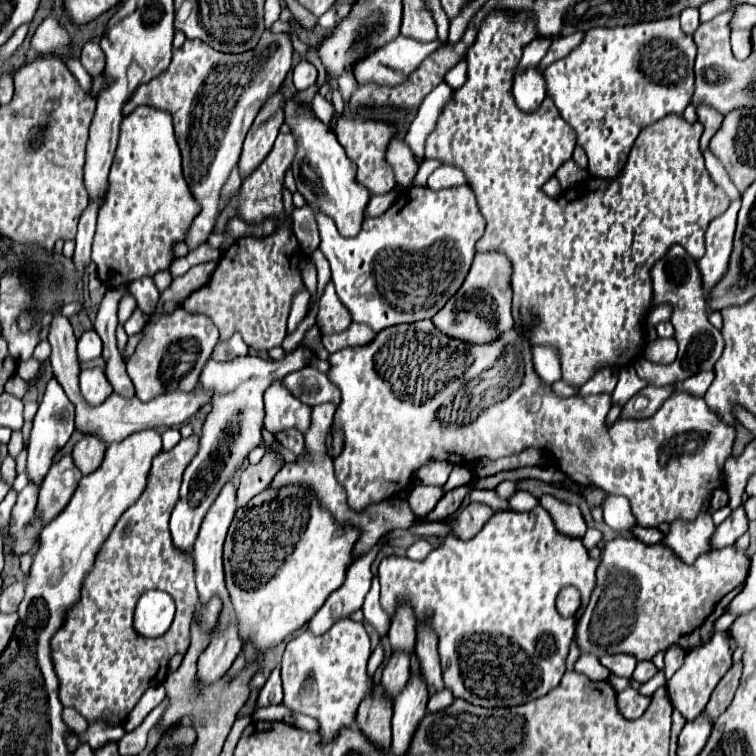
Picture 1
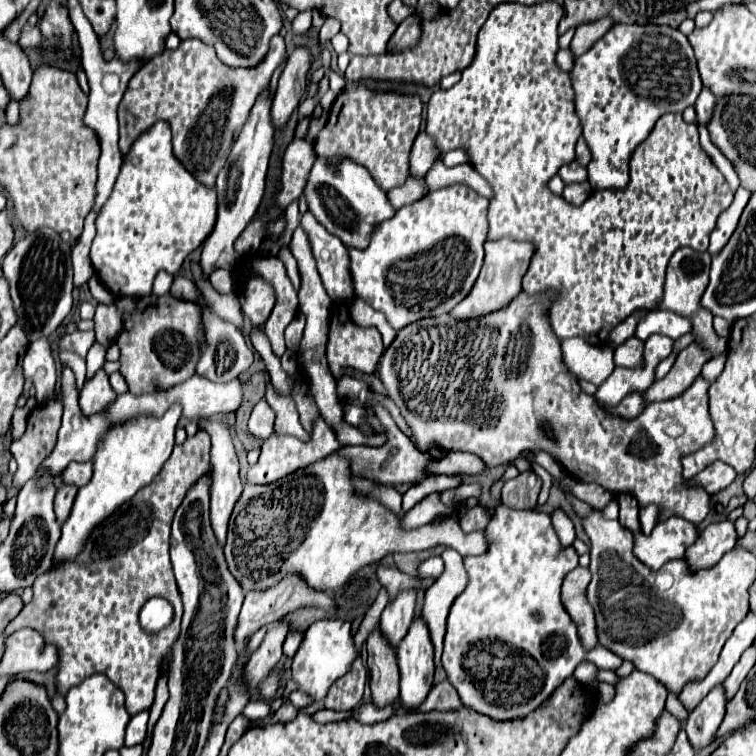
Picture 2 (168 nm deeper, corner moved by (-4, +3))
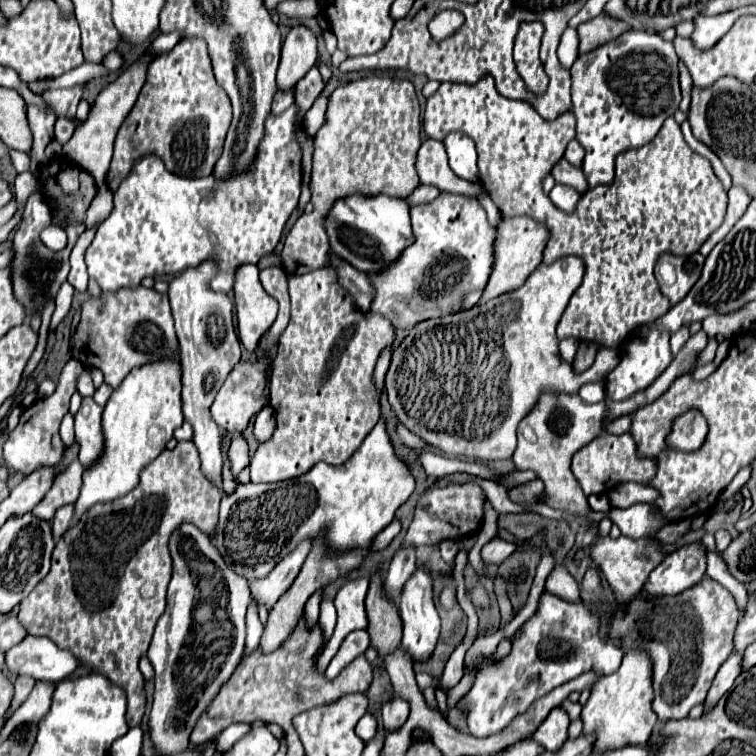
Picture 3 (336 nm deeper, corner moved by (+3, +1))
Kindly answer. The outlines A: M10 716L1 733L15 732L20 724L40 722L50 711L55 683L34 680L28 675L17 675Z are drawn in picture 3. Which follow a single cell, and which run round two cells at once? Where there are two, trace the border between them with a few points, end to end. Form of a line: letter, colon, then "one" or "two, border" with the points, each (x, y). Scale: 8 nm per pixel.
A: two, border (35, 680), (27, 697), (10, 713)

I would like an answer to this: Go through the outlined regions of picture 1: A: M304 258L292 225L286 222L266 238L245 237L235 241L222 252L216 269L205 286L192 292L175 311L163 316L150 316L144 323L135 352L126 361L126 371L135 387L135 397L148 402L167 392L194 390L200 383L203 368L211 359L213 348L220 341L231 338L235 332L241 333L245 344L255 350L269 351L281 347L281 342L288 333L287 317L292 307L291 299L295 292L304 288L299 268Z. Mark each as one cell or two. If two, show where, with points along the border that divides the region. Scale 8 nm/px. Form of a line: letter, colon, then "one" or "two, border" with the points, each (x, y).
A: two, border (182, 304), (188, 311), (206, 315), (218, 330), (220, 340)

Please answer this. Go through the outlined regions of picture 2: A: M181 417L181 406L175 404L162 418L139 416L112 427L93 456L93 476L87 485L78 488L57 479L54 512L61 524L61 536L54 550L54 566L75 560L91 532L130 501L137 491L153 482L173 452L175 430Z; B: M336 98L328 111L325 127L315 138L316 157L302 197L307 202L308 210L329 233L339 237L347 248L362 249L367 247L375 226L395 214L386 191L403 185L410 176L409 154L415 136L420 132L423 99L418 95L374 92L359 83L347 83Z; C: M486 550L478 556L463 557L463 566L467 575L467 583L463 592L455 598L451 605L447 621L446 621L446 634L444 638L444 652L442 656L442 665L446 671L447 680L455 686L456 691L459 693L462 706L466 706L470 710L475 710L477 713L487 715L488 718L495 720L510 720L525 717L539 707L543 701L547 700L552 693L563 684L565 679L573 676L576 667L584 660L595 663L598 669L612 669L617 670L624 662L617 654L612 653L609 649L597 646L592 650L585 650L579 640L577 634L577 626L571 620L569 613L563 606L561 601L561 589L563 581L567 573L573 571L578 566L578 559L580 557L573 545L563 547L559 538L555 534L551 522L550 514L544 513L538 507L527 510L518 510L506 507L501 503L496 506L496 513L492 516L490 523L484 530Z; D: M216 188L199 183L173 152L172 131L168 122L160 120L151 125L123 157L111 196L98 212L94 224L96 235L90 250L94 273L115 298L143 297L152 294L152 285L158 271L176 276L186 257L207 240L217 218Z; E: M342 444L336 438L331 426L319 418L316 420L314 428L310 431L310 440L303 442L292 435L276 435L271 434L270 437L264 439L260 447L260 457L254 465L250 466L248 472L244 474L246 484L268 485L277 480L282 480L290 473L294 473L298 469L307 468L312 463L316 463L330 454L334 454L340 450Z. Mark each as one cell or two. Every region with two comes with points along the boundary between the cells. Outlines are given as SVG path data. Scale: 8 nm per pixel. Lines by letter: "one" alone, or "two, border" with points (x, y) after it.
A: two, border (78, 488), (69, 514), (61, 524)
B: two, border (316, 155), (330, 157), (338, 154), (346, 155), (372, 175), (375, 182), (385, 192)
C: one
D: one
E: one

